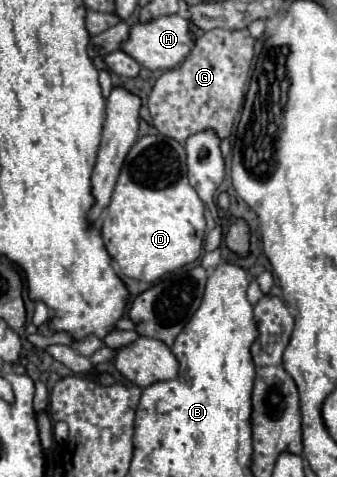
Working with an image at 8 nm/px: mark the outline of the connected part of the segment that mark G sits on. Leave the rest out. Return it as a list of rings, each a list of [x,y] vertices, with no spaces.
[[[214,28],[204,32],[190,56],[178,66],[164,72],[150,94],[148,108],[152,122],[162,136],[184,144],[192,132],[204,128],[216,130],[220,138],[228,138],[232,122],[244,102],[244,84],[254,56],[254,40],[248,30]]]

